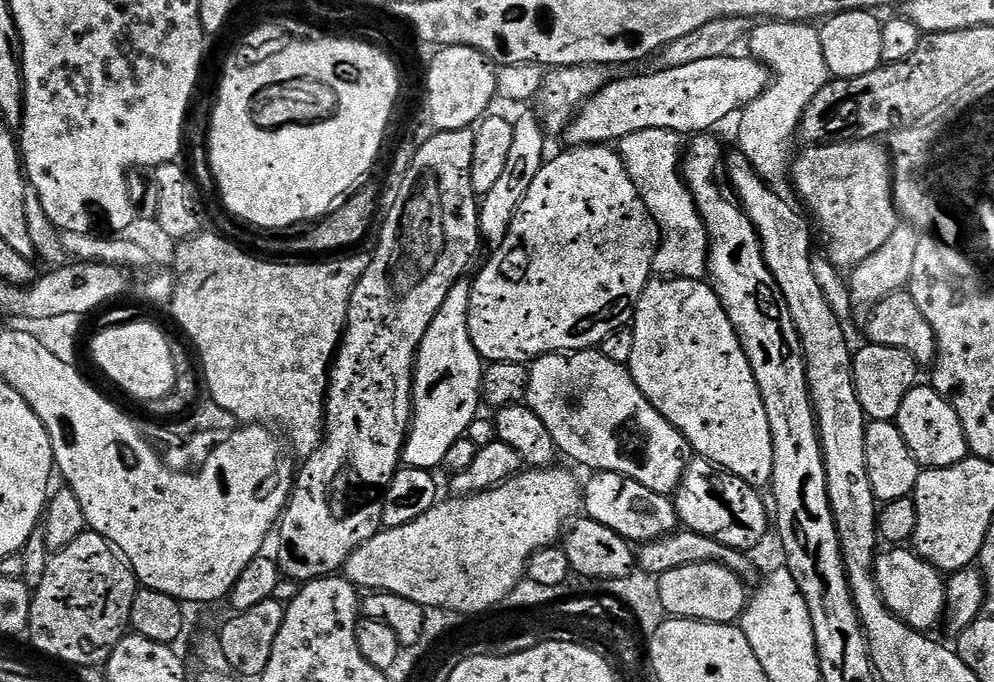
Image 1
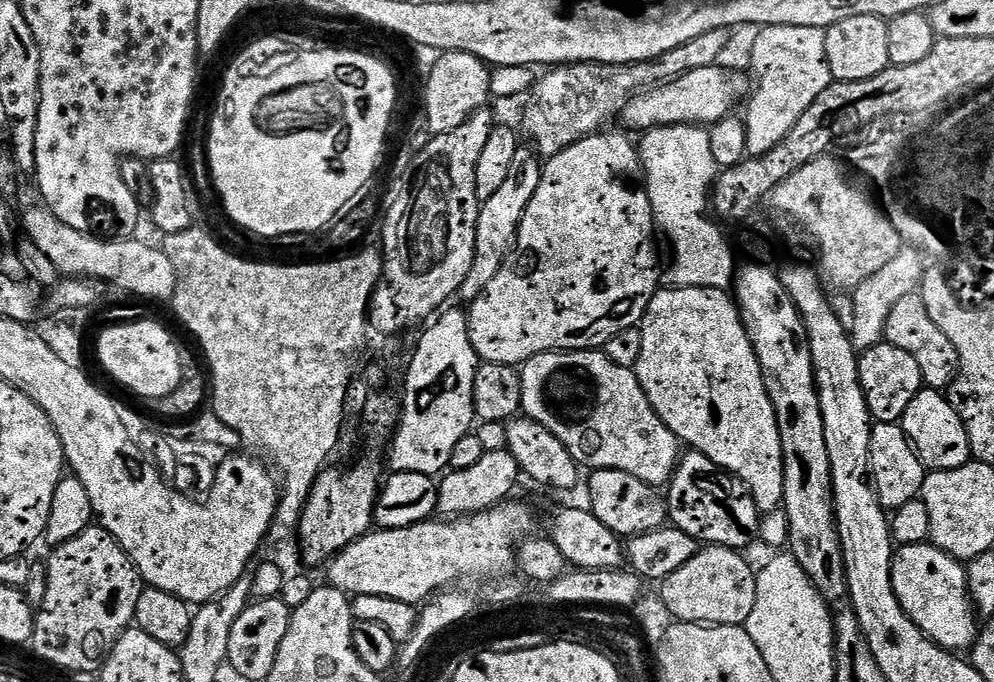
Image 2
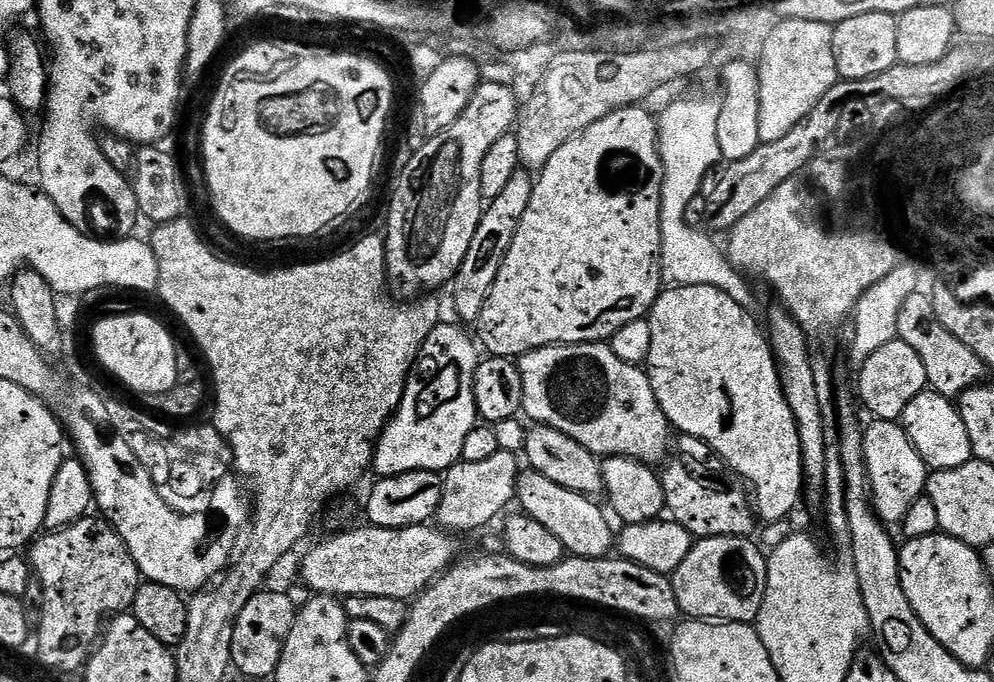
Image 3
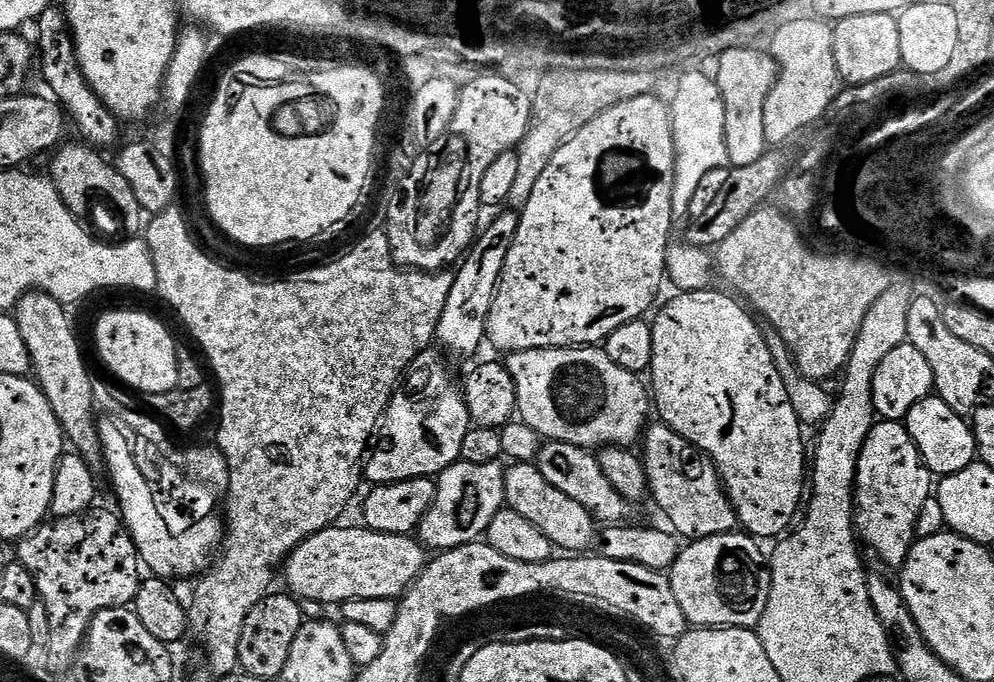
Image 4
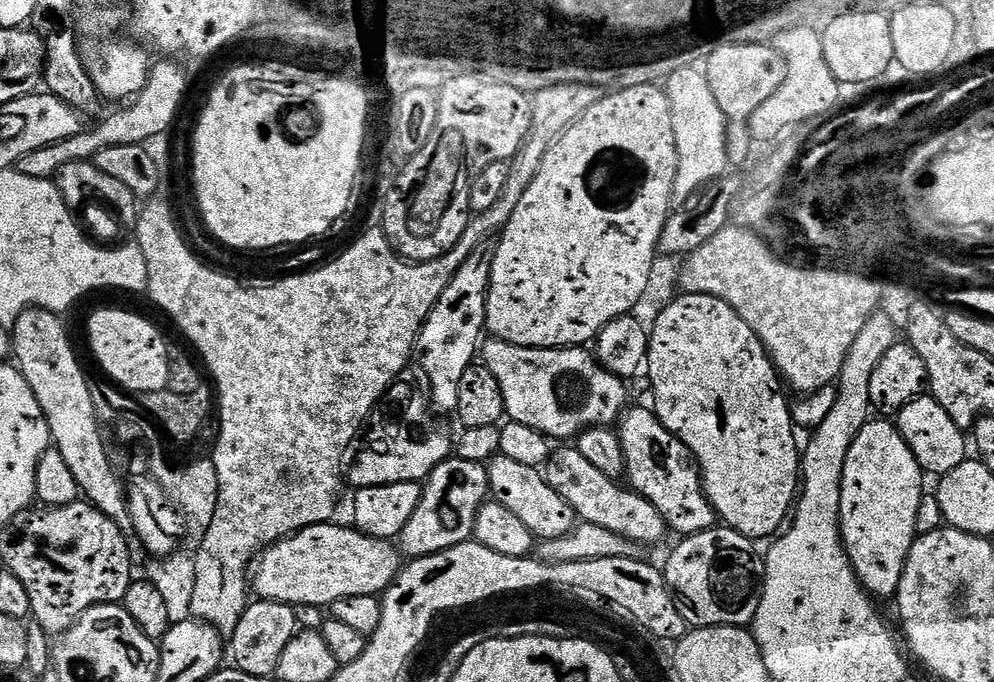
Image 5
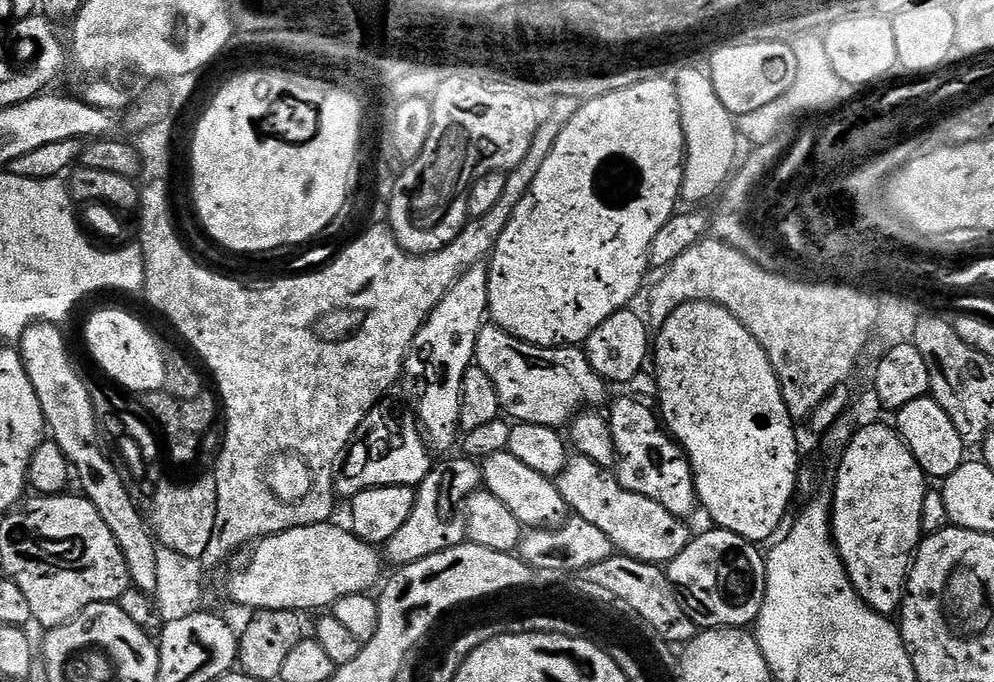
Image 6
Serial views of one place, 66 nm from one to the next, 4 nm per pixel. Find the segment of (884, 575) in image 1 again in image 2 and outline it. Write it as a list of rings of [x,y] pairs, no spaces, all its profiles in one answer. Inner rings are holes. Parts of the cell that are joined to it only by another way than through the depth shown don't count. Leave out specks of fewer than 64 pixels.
[[[931,542],[922,544],[905,544],[895,549],[892,558],[892,585],[894,594],[902,610],[923,630],[929,640],[942,648],[960,650],[971,649],[978,631],[978,616],[972,606],[972,597],[968,590],[968,574],[965,565],[950,554],[943,552]]]

